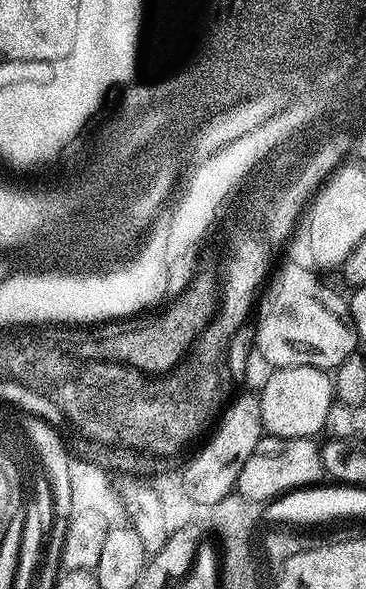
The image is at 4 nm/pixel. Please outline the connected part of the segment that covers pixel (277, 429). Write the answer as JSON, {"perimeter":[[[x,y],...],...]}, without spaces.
{"perimeter":[[[297,366],[269,371],[262,394],[258,398],[262,428],[275,438],[314,438],[326,428],[328,408],[335,405],[334,383],[331,375],[320,368]]]}

